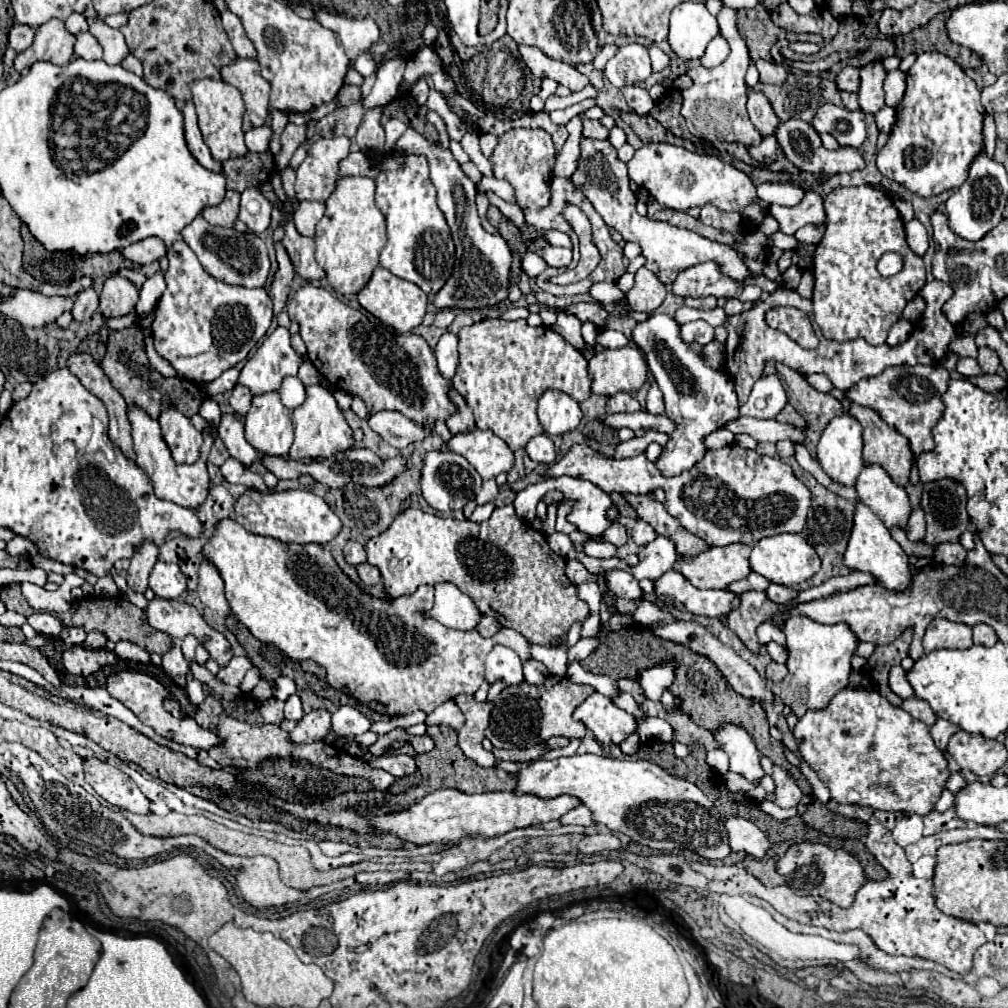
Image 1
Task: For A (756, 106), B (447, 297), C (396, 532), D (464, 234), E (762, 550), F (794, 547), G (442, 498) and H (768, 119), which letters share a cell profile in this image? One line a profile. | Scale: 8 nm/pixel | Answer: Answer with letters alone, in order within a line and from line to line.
A H
B D
C
E F
G

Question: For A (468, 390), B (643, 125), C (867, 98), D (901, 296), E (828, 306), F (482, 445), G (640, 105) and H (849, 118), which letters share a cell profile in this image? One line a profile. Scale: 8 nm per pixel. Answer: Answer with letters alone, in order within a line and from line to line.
A
B
C
D E
F
G
H

